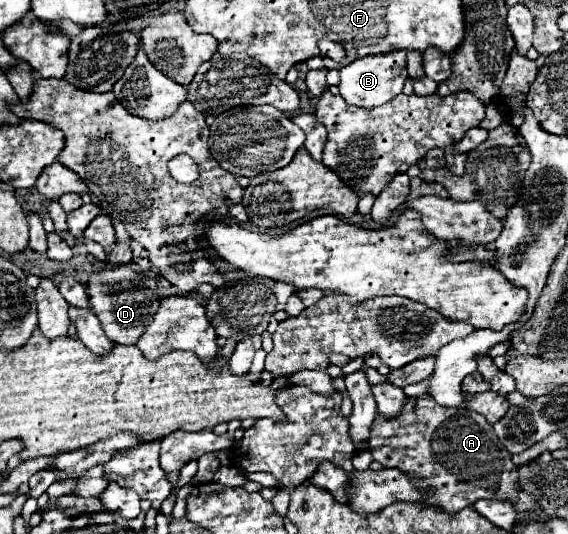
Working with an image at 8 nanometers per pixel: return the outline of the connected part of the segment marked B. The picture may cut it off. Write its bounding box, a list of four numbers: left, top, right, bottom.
[339,51,407,107]

